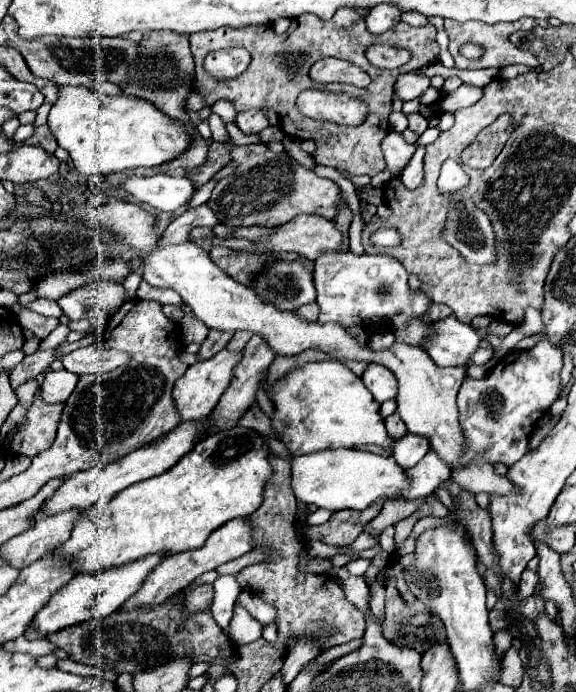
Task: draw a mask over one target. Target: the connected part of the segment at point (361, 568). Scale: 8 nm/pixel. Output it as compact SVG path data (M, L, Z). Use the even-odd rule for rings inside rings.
M358 558L358 560L350 560L344 568L346 568L346 570L348 570L348 574L352 574L352 576L362 576L362 574L368 570L368 566L370 566L370 562L368 562L368 560Z

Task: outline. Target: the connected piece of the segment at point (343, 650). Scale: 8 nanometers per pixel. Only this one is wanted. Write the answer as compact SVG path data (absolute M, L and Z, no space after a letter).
M362 638L351 640L350 642L347 642L345 644L338 645L330 648L329 650L323 651L321 654L319 654L318 658L316 658L310 663L331 662L336 658L339 658L340 656L346 655L354 651L356 648L359 648L362 644Z

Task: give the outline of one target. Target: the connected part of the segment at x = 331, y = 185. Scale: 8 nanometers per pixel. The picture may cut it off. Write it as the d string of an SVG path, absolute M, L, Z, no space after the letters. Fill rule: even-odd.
M266 144L234 146L232 160L238 164L236 172L222 178L208 204L216 212L220 224L226 226L280 226L296 218L298 214L322 214L336 218L346 198L338 184L328 178L316 176L314 170L294 162L288 154L274 154Z

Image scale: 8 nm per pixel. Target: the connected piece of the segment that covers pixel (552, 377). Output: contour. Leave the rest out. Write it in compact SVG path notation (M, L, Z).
M542 340L532 350L508 352L480 380L466 376L458 392L458 410L468 448L474 452L488 452L488 460L502 462L506 468L516 464L528 452L528 438L536 422L560 398L560 372L560 348Z

